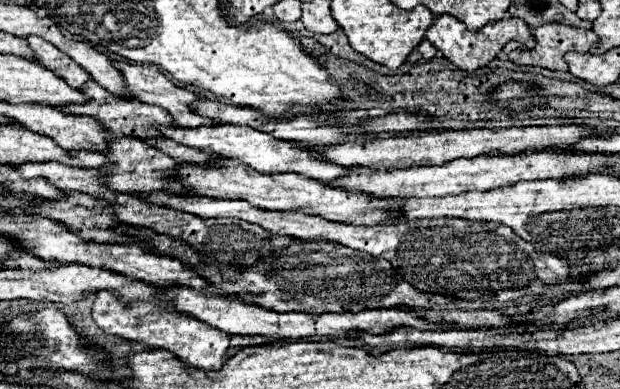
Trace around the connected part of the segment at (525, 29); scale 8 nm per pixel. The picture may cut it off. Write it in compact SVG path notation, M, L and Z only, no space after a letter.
M441 16L441 18L435 18L433 26L427 30L427 40L443 52L443 56L453 62L457 68L473 74L475 70L487 66L493 58L497 58L497 54L501 52L501 48L511 42L511 40L517 40L519 44L523 44L527 50L531 50L535 46L535 38L533 38L533 32L531 28L519 20L519 18L509 18L509 20L497 20L497 22L491 22L487 26L483 26L483 30L479 32L471 32L465 28L463 22L459 22L457 18L453 16Z

